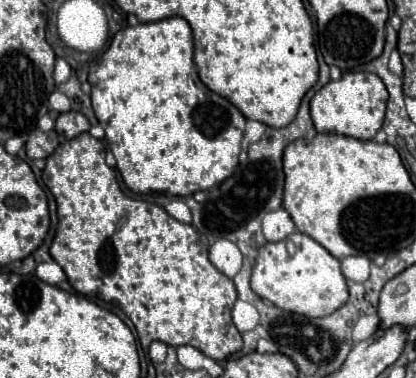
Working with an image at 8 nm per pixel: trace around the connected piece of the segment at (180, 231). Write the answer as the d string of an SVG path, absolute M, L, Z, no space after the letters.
M81 133L77 135L75 139L71 141L65 141L61 143L53 155L47 157L47 165L43 169L43 175L41 175L43 183L47 185L47 189L53 193L55 201L57 201L57 215L59 215L59 225L57 225L57 233L55 233L55 239L51 243L51 257L61 265L61 269L65 271L69 283L73 289L77 289L77 293L85 295L85 297L99 297L107 303L115 301L123 311L125 315L133 321L135 329L137 329L137 335L139 335L139 343L143 347L143 351L149 349L151 341L163 341L165 345L171 345L171 347L179 347L179 345L191 345L199 351L203 351L207 357L215 359L215 361L225 361L229 355L237 353L241 347L243 347L243 339L241 339L241 333L237 331L237 327L233 325L231 321L231 309L233 309L233 303L237 299L237 291L235 291L235 285L233 281L223 275L211 261L209 261L209 253L207 253L207 247L203 247L203 243L199 241L199 235L197 231L187 225L187 223L181 223L177 219L173 219L163 207L155 205L155 203L147 203L147 201L139 201L139 199L131 199L127 197L121 189L119 189L119 183L115 179L115 171L105 163L105 147L101 141L97 141L95 137L91 137L89 133Z

